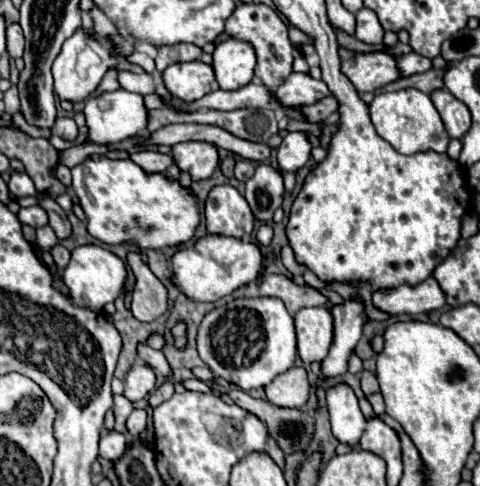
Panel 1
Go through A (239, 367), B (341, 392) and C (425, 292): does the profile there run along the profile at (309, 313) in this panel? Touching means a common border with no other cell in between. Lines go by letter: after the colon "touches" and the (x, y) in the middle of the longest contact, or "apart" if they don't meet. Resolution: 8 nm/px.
A: touches (296, 336)
B: apart
C: apart

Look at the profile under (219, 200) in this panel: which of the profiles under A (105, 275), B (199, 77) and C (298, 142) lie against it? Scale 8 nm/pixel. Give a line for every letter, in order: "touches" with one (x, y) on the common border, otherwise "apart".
A: apart
B: apart
C: apart

